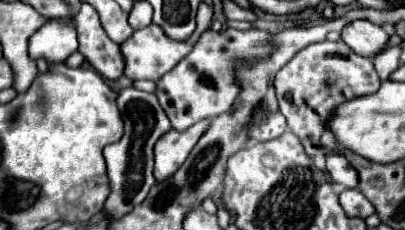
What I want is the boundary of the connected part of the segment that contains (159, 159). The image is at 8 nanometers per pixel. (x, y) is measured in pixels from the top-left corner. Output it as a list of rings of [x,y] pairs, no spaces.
[[[204,119],[186,131],[170,129],[154,145],[154,177],[158,183],[170,179],[174,171],[186,161],[198,139],[206,133],[212,119]]]

